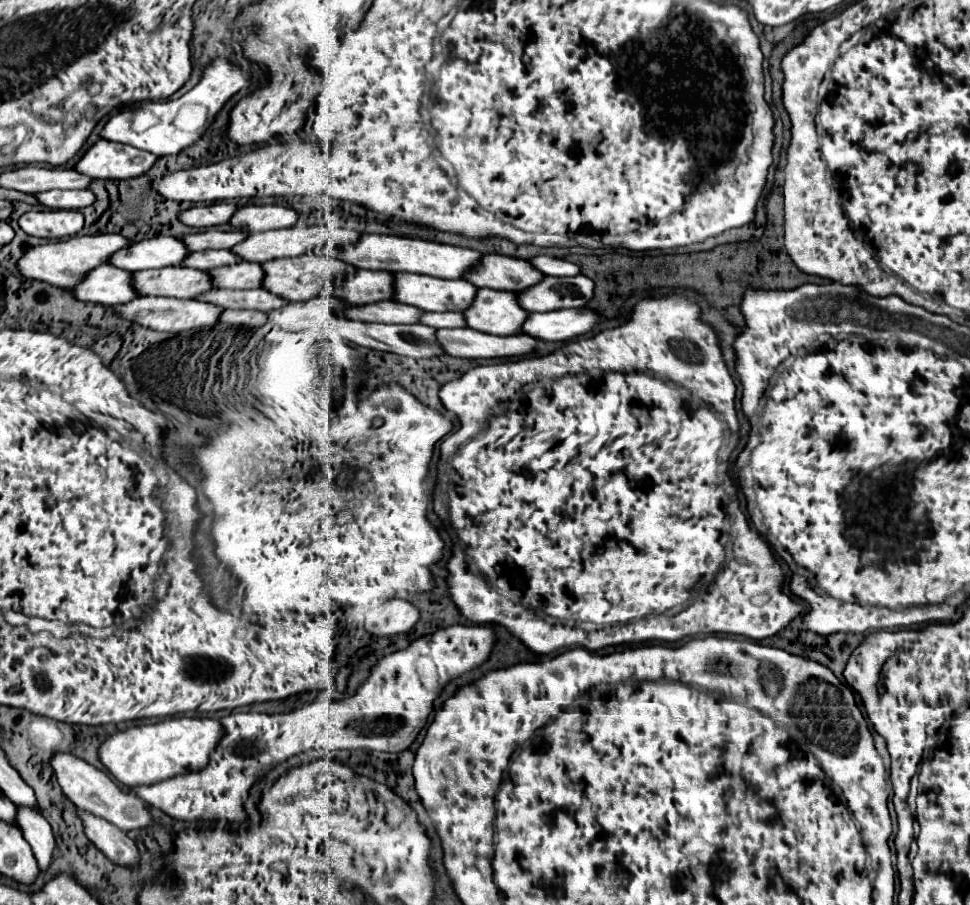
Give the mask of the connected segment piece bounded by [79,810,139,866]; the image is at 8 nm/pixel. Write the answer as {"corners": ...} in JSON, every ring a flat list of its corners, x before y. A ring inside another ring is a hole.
{"corners":[[79,810,79,820,83,824,85,836,115,864,127,864,137,866,139,864,139,852,135,848,135,842,127,838,125,832,109,824,107,820,87,812]]}

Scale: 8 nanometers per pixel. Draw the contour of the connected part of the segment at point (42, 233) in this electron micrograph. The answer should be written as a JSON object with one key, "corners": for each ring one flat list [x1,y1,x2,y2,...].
{"corners":[[31,210,19,218,19,226,25,234,47,240,69,238,57,234,77,234,83,222,85,218,77,210]]}

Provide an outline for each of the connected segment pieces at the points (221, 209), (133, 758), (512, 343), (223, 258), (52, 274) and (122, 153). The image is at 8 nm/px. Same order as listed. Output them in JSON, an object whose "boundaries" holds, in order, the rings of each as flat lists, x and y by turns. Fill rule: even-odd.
{"boundaries":[[[221,202,221,204,209,204,209,206,193,206,189,210,179,212,177,218,179,222,191,228,211,228,211,226,227,224,235,210,237,206]],[[165,718,155,724,131,726,105,738,99,746,99,760,113,778,129,788,139,784,155,784,183,774,185,770,205,768,219,736,223,736,223,728,213,718]],[[453,328,453,330,439,330,437,342,449,356,459,358,513,358,513,356,527,356,535,350,537,340,531,336,515,334,515,336,493,336,481,334,471,328]],[[201,250,201,252,193,252,193,256,187,256,183,262,179,262,179,266,207,271,231,265,233,262,241,262,241,260,235,254,231,254,231,250]],[[95,234,95,236,73,236,69,240,59,240,59,242,47,242,41,246,33,246,29,248,17,262,17,270,21,276,31,278,31,280,41,280,47,282,51,286,59,286,59,288,71,288,71,284,75,284,75,280,79,280,79,276,83,276,83,272,103,264,107,260,107,256,111,256,111,252,129,246,127,240,123,240,123,236,115,236,115,234]],[[97,140,73,166,79,174,101,180,127,180,141,176,157,162,157,156,133,146]]]}

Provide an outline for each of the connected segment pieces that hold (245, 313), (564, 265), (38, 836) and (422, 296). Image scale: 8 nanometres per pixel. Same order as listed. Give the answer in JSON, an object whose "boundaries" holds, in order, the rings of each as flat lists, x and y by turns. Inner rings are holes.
{"boundaries":[[[223,310,219,314,219,322,223,324,231,324,231,326,265,326,267,324,267,316,265,312,259,310]],[[533,256,527,260,535,270,539,270,541,274,547,276,575,276,579,274,579,266,559,260,559,258,551,258,551,256]],[[17,806,15,820,23,832,23,838,29,842,39,868,45,870,55,852,55,836,51,832,51,826,47,824,39,810,29,806]],[[397,272,393,274,393,280,395,292,391,300,425,312,463,312,477,292,463,278,439,280,433,276]]]}

